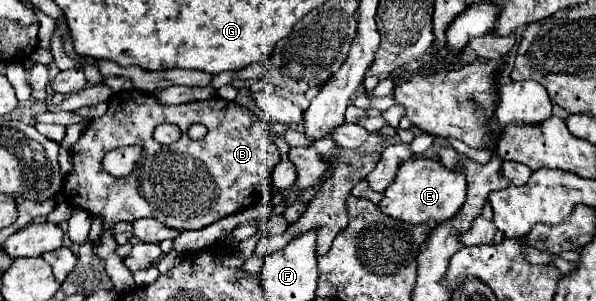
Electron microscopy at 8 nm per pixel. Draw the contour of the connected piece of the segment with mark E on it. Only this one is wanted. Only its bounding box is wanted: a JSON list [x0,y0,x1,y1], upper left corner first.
[379,157,467,227]

